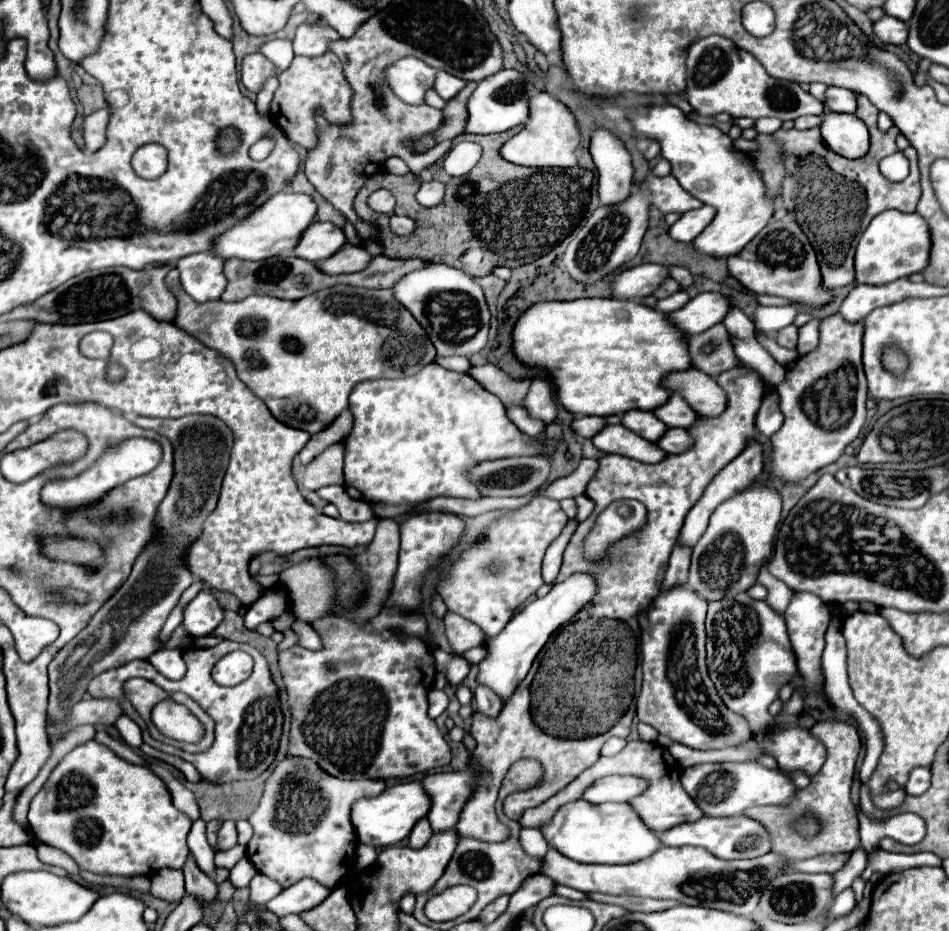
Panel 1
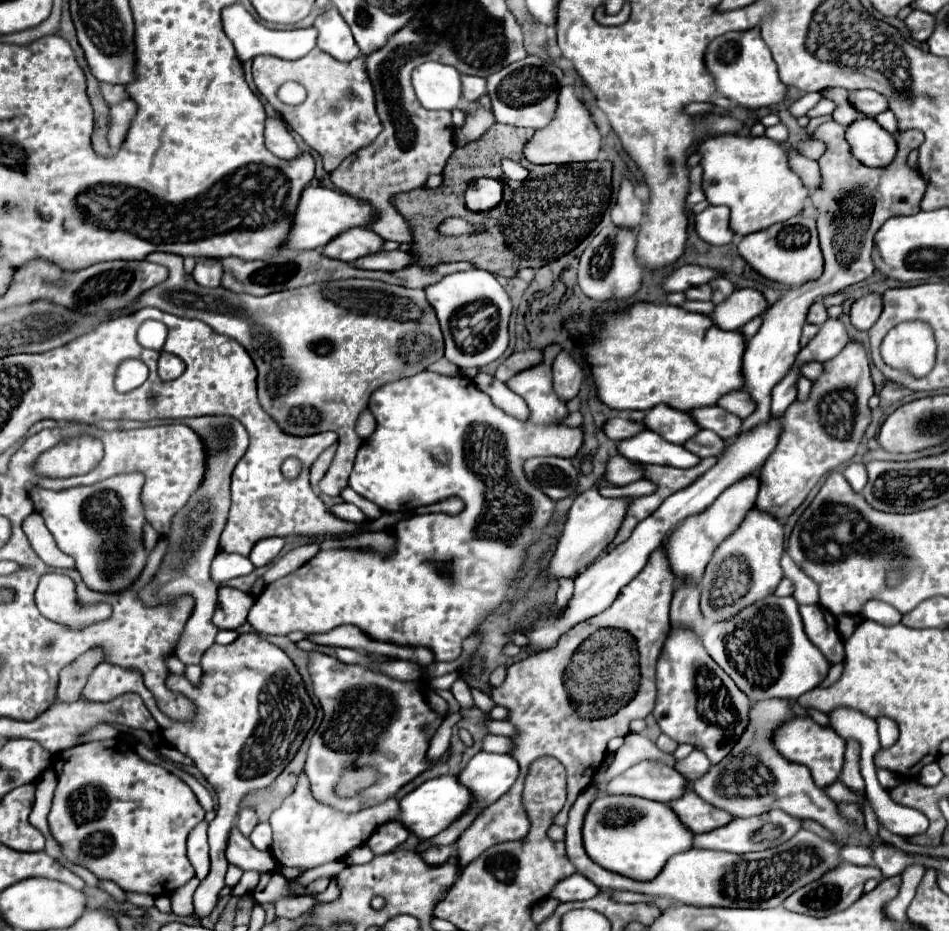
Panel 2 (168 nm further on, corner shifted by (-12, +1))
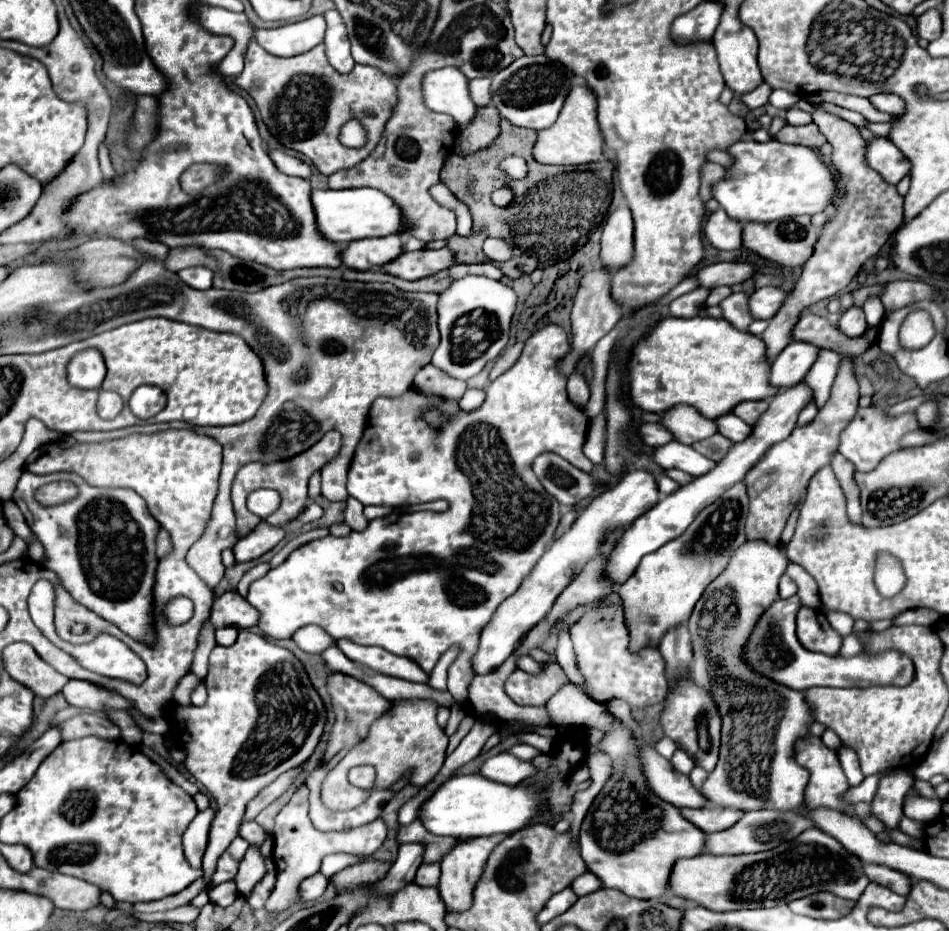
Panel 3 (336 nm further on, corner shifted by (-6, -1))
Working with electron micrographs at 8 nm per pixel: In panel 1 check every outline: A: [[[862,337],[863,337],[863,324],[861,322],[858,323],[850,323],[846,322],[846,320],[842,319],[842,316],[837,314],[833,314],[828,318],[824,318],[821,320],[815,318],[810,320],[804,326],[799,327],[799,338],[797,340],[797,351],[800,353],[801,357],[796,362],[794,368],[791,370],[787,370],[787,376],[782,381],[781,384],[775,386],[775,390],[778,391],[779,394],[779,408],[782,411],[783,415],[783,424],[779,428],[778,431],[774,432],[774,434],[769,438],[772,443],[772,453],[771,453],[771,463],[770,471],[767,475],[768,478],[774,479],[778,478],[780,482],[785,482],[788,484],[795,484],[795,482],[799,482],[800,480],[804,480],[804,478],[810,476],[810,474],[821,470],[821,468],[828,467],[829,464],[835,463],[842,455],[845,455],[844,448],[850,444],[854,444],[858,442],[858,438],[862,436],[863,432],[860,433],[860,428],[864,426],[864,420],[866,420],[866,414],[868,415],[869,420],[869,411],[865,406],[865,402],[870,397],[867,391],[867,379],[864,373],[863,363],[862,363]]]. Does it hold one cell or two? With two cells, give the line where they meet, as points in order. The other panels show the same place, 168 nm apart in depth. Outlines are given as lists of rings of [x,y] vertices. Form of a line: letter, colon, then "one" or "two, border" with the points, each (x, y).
A: two, border (821, 321), (818, 326), (819, 340), (817, 347), (801, 356)

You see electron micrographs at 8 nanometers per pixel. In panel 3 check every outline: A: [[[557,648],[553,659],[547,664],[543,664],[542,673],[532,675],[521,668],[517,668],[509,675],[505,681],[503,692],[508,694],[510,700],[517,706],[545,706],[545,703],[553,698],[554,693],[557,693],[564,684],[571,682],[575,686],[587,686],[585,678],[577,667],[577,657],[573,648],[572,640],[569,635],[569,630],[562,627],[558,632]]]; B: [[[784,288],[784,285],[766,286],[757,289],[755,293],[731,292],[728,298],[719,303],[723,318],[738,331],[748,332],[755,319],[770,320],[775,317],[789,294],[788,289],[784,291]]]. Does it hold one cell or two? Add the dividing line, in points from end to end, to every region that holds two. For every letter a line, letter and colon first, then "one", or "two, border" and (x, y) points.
A: two, border (553, 657), (565, 672), (569, 681)
B: two, border (749, 293), (748, 310), (755, 318)

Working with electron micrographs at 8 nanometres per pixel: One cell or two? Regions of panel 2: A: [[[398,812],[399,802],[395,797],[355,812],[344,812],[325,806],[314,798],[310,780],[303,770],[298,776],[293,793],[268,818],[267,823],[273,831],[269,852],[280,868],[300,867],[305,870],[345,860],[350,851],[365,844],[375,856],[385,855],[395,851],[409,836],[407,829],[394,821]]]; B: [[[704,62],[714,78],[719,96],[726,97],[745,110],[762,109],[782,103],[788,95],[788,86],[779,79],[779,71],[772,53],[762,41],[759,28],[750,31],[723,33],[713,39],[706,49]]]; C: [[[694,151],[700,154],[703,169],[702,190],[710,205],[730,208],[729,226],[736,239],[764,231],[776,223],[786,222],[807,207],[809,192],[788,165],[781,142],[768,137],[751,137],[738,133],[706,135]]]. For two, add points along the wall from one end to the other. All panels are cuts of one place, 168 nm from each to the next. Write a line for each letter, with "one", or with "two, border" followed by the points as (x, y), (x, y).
A: two, border (393, 821), (382, 824), (365, 843)
B: one
C: one

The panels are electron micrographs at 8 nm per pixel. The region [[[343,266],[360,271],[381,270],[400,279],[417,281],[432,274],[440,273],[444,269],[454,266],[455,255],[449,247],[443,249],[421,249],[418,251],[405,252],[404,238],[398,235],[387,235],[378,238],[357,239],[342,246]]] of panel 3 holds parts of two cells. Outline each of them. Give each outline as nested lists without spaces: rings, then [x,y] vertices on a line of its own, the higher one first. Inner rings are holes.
[[[398,235],[357,239],[342,246],[343,266],[360,271],[379,270],[401,253],[405,253],[404,238]]]
[[[446,246],[438,250],[421,249],[401,253],[400,257],[387,265],[380,266],[379,270],[400,277],[400,279],[417,281],[449,269],[455,263],[453,251]]]

